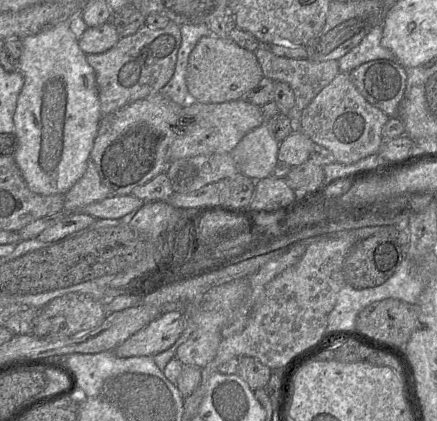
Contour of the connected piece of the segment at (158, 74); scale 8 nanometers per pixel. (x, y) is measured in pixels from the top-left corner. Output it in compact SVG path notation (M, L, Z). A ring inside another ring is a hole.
M170 21L162 29L146 24L136 33L121 37L110 50L87 54L86 60L95 71L102 114L113 113L132 102L160 93L174 74L180 45L181 27Z

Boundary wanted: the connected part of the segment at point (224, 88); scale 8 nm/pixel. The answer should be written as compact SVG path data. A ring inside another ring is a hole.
M212 34L202 37L188 61L187 87L191 101L222 103L244 98L264 77L255 52L251 52L229 38Z

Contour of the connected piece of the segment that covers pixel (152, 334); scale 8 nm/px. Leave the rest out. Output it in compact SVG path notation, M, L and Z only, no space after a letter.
M175 309L162 312L159 317L130 336L114 349L121 358L154 356L169 349L185 329L186 316Z

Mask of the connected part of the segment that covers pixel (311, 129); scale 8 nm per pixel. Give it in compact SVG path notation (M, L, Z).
M340 72L302 111L297 130L309 137L318 147L329 151L335 160L342 164L352 164L378 153L384 142L383 127L390 117L370 104L356 89L348 73Z

